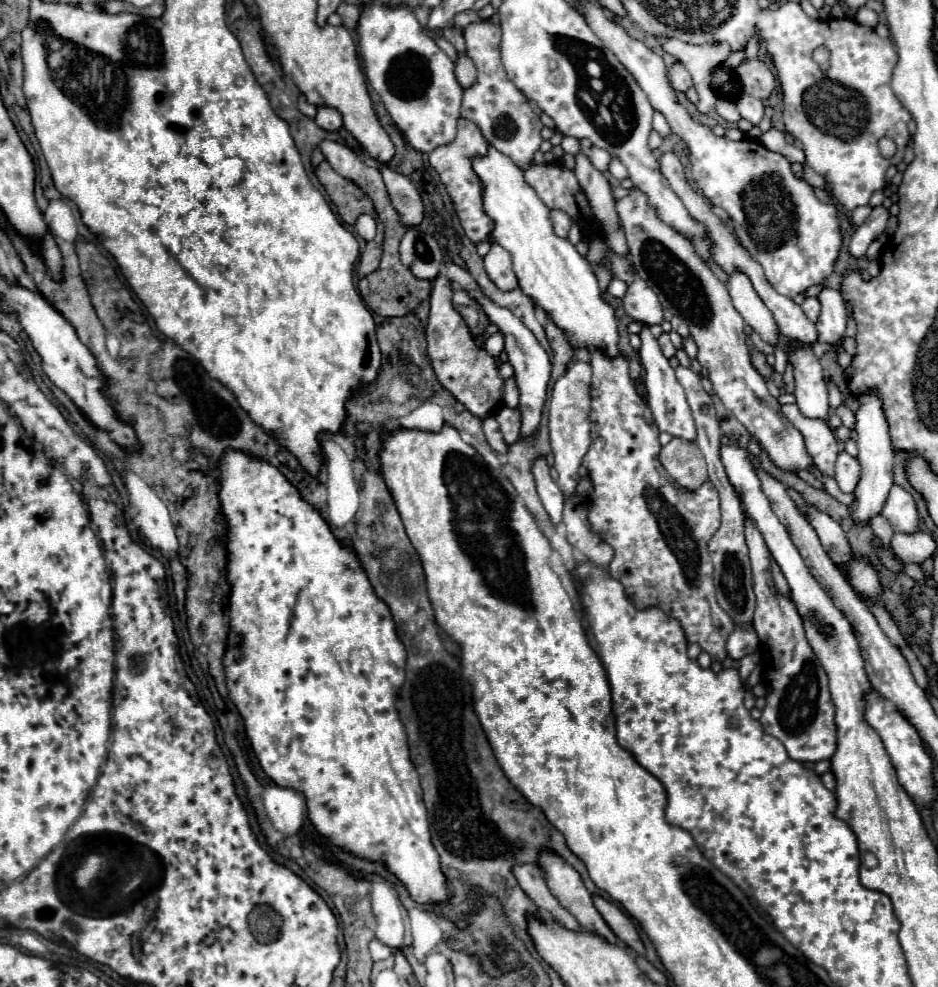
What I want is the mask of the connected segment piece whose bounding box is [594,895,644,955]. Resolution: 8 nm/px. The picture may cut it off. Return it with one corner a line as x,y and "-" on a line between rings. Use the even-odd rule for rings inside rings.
594,895
594,907
600,911
600,915
604,917
604,921
610,925
610,929
614,931
614,935
620,941
624,941
638,955
644,955
644,945
638,937
638,931
636,931
632,919
620,907
616,907
616,903
612,903
600,895

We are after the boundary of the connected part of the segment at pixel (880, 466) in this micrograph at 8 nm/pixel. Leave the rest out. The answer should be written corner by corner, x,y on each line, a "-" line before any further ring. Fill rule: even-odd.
866,389
864,393
858,395
858,403
860,403
860,407
856,411
856,433
858,433
858,449
860,449
858,461
860,461
862,475
860,475
860,481
858,481
856,491
854,491
856,499
848,509
852,513
854,521
868,523
870,517
874,517
882,511
884,501
888,497
888,491
894,483
892,469
894,469
896,453
892,449
892,443
890,443
890,431
888,431
888,421
884,415
882,397
874,389

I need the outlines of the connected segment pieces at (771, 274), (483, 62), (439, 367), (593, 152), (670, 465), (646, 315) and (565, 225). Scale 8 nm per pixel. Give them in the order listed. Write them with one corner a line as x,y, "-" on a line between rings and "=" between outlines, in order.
582,1
582,15
602,43
644,89
652,107
666,117
672,133
686,143
694,181
712,205
726,209
740,245
764,267
770,285
786,297
796,297
808,287
822,283
834,271
834,261
842,247
838,207
820,201
814,187
792,173
790,161
784,155
766,149
756,139
746,137
730,141
726,137
716,137
712,129
696,123
688,109
678,103
666,77
662,57
650,51
642,41
632,39
620,25
606,19
598,3
=
478,21
464,29
464,39
466,39
468,57
476,65
478,81
476,85
464,91
460,115
476,123
492,147
508,155
520,169
528,169
532,165
534,153
540,149
542,143
540,135
542,121
532,111
528,99
506,77
506,71
500,61
500,27
494,25
492,21
=
436,277
432,281
432,293
430,293
430,319
426,329
428,339
428,355
432,359
432,367
438,375
438,381
462,403
466,409
484,419
490,415
496,415
494,411
500,407
502,401
502,385
504,381
498,375
496,361
474,343
474,337
470,335
464,319
454,311
452,307
452,283
446,277
=
582,139
580,145
582,145
582,153
592,161
592,165
594,165
598,171
602,171
602,173
608,171
608,165
610,165
610,159
612,159
608,151
592,145
588,139
=
674,437
668,445
664,445
660,451
660,463
676,479
676,483
688,491
694,491
708,481
704,455
700,455
700,449
686,439
=
634,271
634,281
630,283
624,301
624,309
626,315
630,315
634,321
642,323
642,325
654,325
654,323
662,323
662,305
656,299
656,293
646,285
644,279
640,279
640,275
=
552,209
550,211
550,219
552,219
552,225
554,225
554,233
558,235
558,237
568,237
568,231
570,231
570,227
572,227
572,221
570,221
570,217
564,213
564,211
560,211
560,209

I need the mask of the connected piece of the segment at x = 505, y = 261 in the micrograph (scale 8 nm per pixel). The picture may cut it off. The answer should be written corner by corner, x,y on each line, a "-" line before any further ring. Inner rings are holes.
492,243
490,253
484,257
484,267
486,267
488,277
502,291
512,291
518,287
518,279
512,271
512,259
508,251
504,251
504,247
500,247
498,243

